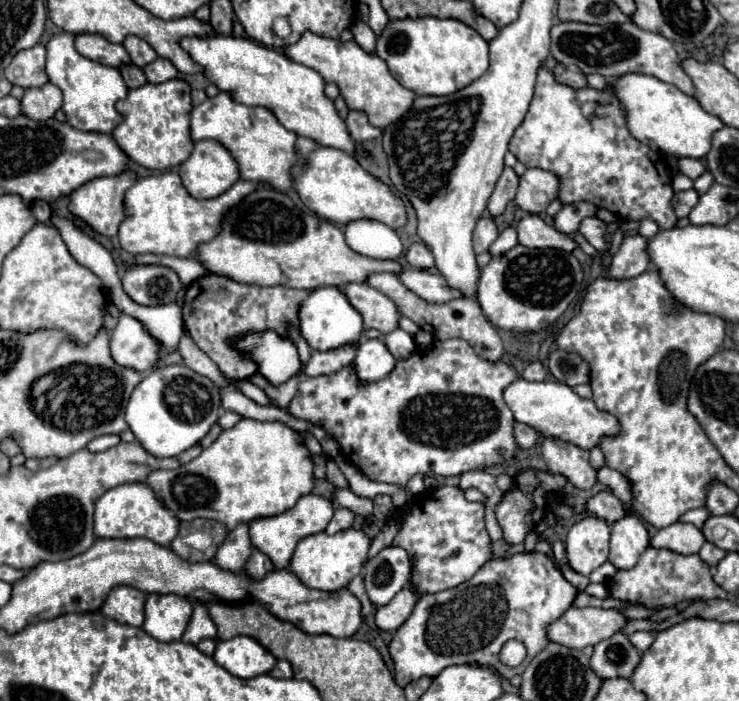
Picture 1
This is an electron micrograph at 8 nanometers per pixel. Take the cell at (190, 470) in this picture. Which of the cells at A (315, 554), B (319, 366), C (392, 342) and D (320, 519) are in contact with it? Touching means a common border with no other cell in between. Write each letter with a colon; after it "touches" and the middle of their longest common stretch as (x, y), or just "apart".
A: apart
B: apart
C: apart
D: touches (282, 512)

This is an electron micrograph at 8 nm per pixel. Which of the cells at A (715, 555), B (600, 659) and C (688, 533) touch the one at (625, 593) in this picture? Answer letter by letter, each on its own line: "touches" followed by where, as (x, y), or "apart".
A: touches (704, 561)
B: apart
C: touches (673, 551)

